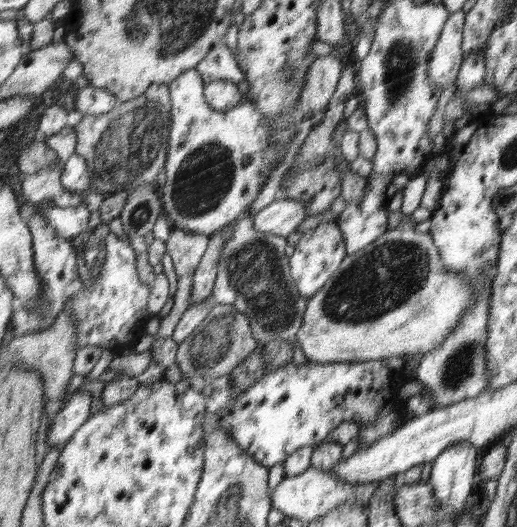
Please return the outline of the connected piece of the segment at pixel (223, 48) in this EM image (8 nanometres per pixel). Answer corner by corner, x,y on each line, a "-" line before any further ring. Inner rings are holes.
217,44
195,66
204,84
217,80
229,80
230,82
242,82
245,80
244,71
237,65
235,56
230,52
226,44

